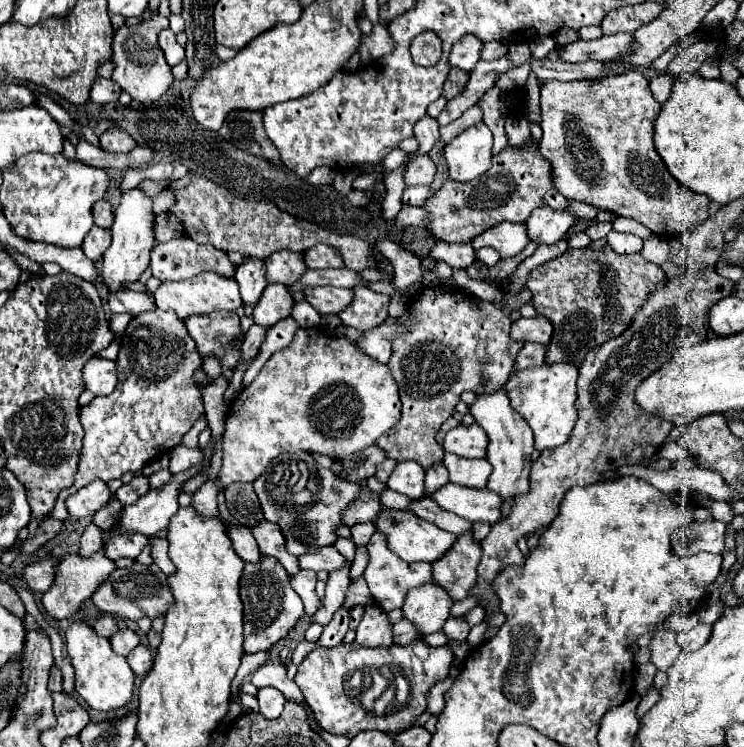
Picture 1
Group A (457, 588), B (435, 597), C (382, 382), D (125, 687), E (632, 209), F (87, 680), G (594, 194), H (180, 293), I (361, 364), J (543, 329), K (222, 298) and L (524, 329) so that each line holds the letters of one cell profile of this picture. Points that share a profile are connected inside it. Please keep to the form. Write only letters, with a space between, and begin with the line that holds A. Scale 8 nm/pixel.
A
B
C I
D F
E G
H K
J L

